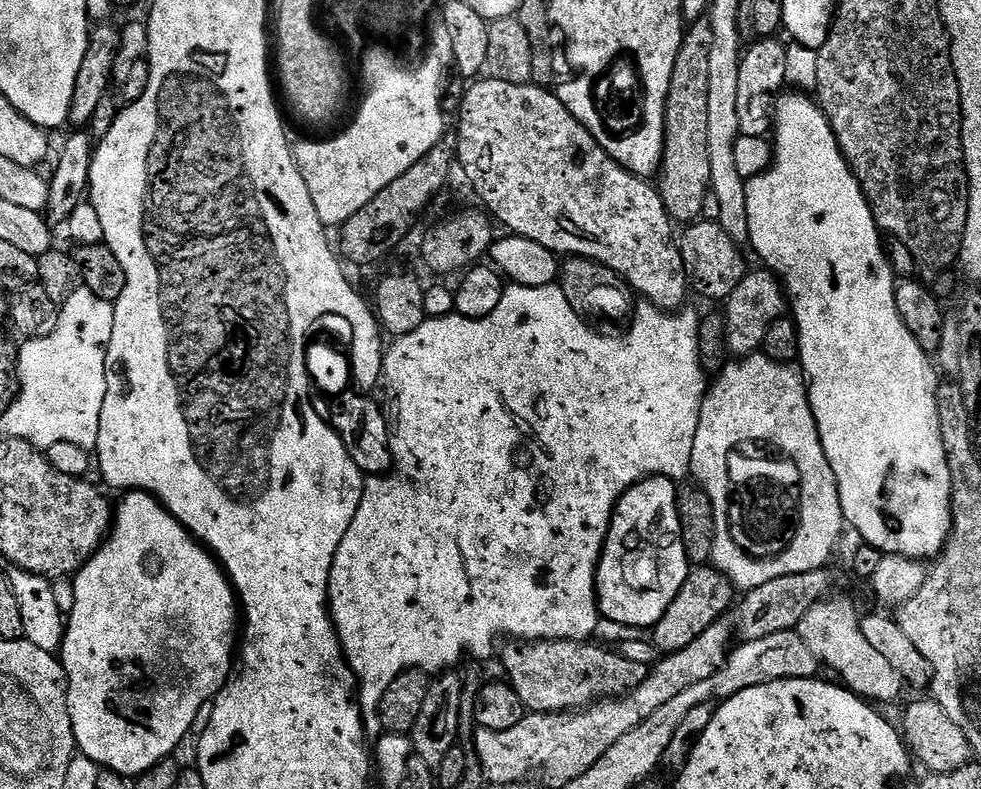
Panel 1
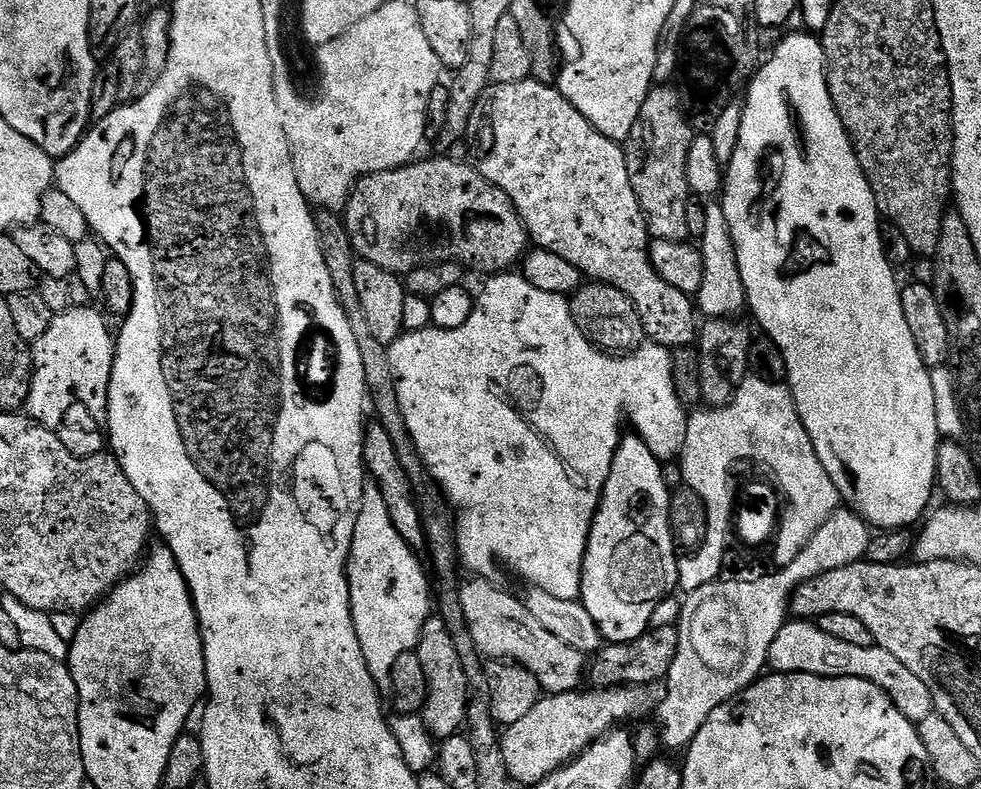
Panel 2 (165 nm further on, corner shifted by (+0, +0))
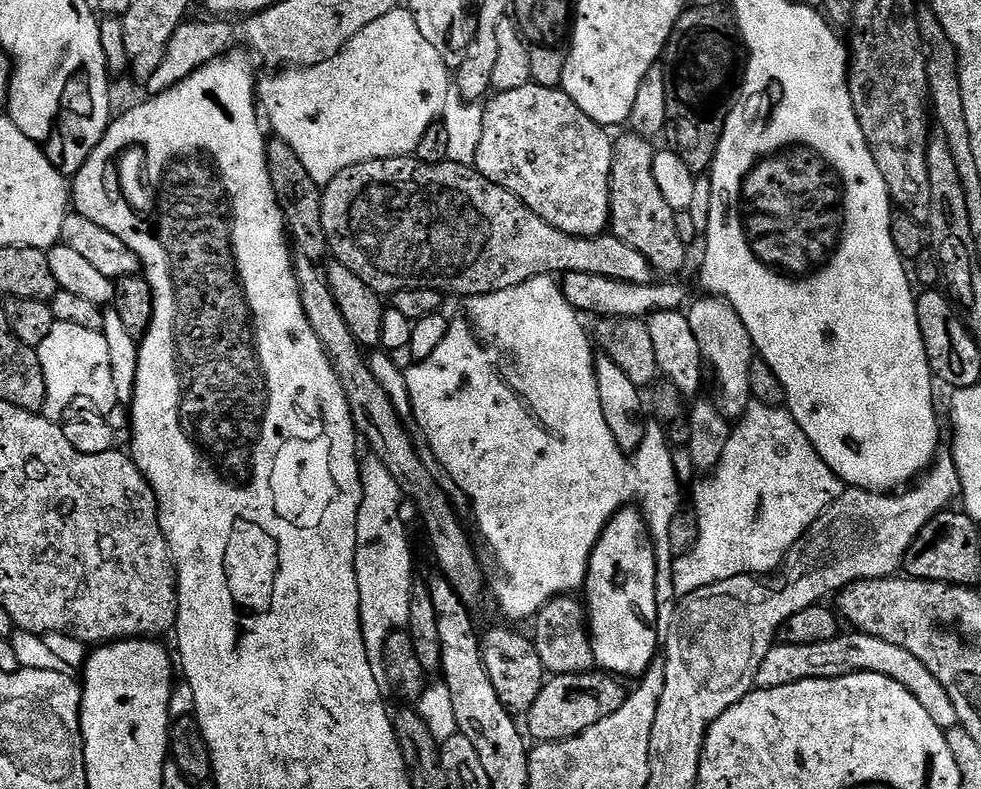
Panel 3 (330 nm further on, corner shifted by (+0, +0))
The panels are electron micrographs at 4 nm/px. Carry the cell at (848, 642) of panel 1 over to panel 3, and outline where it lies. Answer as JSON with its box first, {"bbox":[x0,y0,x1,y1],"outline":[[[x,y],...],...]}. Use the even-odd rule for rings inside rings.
{"bbox":[756,630,960,729],"outline":[[[855,630],[847,634],[834,637],[830,642],[818,642],[810,646],[798,646],[797,644],[773,643],[766,658],[762,658],[762,666],[758,668],[758,678],[756,688],[777,688],[783,684],[793,684],[799,680],[817,680],[818,678],[835,678],[835,676],[849,676],[855,672],[873,672],[882,674],[886,678],[894,678],[922,706],[926,709],[926,714],[938,722],[942,729],[955,728],[960,723],[958,714],[954,710],[954,702],[950,702],[950,694],[946,694],[946,686],[926,670],[910,650],[902,650],[902,646],[894,646],[894,642],[882,642],[882,638],[868,636],[864,632]]]}

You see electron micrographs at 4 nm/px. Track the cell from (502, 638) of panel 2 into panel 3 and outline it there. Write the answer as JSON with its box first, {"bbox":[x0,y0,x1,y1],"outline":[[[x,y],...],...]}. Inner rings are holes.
{"bbox":[294,255,484,600],"outline":[[[297,255],[294,260],[296,281],[300,284],[302,306],[306,310],[306,318],[314,328],[332,366],[338,382],[342,382],[342,390],[346,394],[346,402],[350,406],[352,421],[359,439],[372,447],[371,455],[390,470],[394,482],[398,482],[401,493],[416,503],[420,511],[420,520],[428,540],[432,543],[432,552],[436,555],[439,575],[445,576],[454,586],[457,594],[465,600],[472,599],[480,592],[480,583],[484,576],[480,573],[480,564],[476,561],[476,552],[472,549],[472,540],[464,529],[465,521],[457,515],[448,500],[446,493],[438,488],[438,482],[426,470],[421,459],[415,453],[412,440],[395,412],[394,404],[386,396],[376,378],[371,374],[365,353],[359,342],[350,334],[350,326],[346,326],[346,318],[342,318],[342,310],[334,302],[334,294],[330,294],[330,286],[325,273],[315,263]],[[320,269],[320,272],[319,270]]]}

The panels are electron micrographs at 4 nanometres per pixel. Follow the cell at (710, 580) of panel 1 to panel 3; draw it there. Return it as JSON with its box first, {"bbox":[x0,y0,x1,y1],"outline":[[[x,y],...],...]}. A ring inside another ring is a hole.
{"bbox":[526,670,629,742],"outline":[[[603,670],[552,676],[545,683],[542,694],[536,699],[534,706],[526,714],[527,735],[531,739],[533,736],[533,741],[536,742],[555,742],[569,740],[590,730],[590,726],[598,726],[602,718],[610,718],[614,710],[622,710],[622,706],[627,702],[629,689],[624,689],[620,684],[623,683],[617,677]]]}

